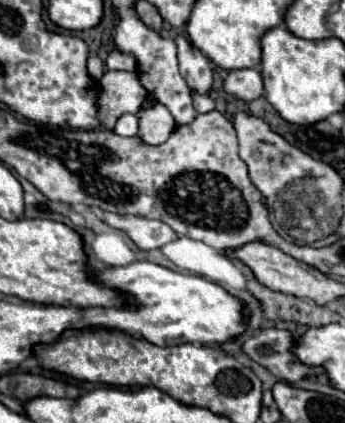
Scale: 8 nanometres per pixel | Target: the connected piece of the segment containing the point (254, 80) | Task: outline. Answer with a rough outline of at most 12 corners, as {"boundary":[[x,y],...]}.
{"boundary":[[254,68],[232,70],[224,90],[246,102],[262,96],[262,76]]}

